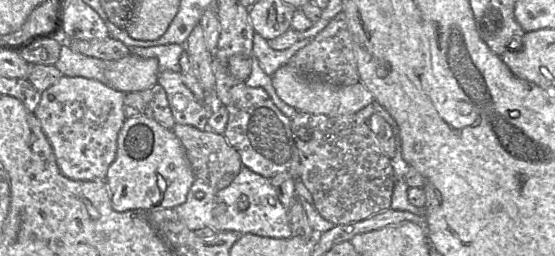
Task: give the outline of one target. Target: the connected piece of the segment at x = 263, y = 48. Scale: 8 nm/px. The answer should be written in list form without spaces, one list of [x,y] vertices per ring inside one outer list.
[[[254,31],[252,56],[258,59],[262,70],[271,77],[279,67],[288,63],[290,58],[308,45],[311,40],[301,39],[285,50],[274,50],[266,39]]]

